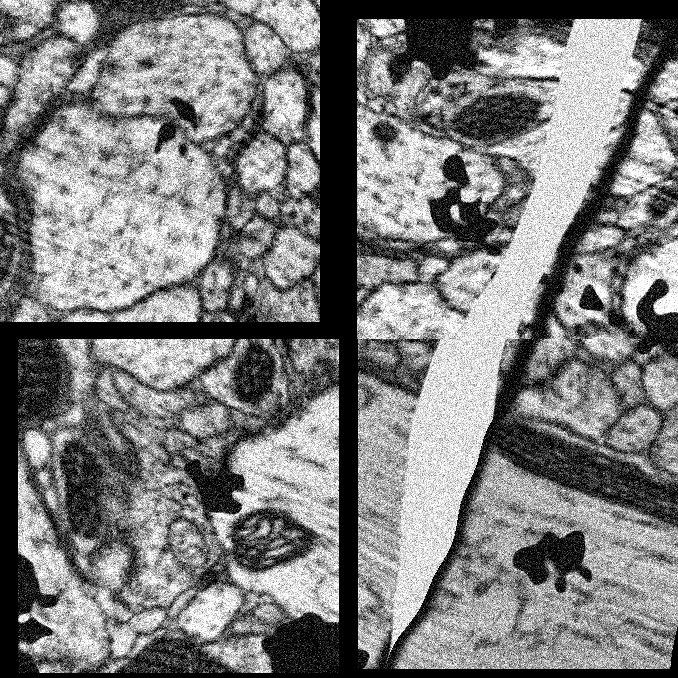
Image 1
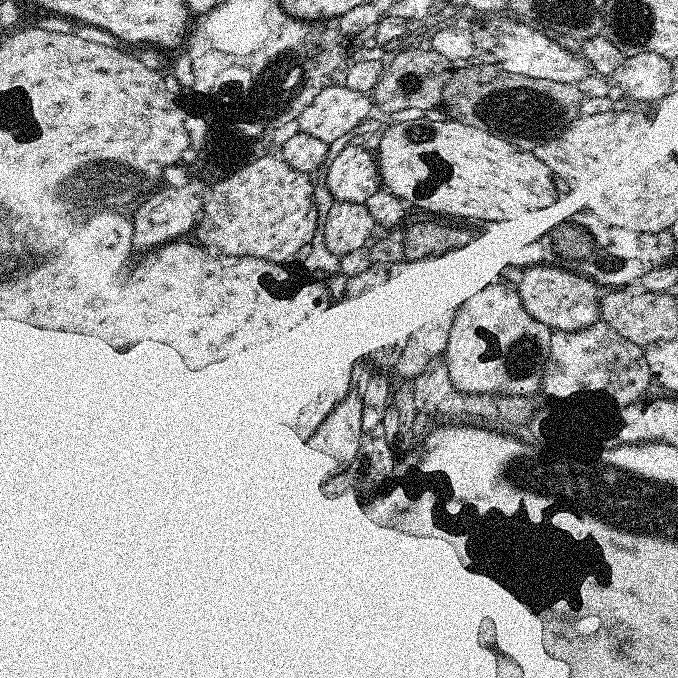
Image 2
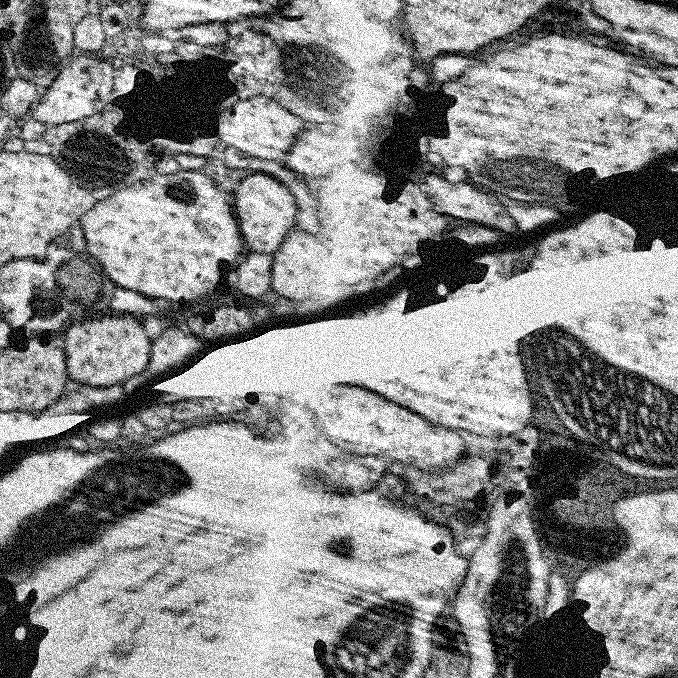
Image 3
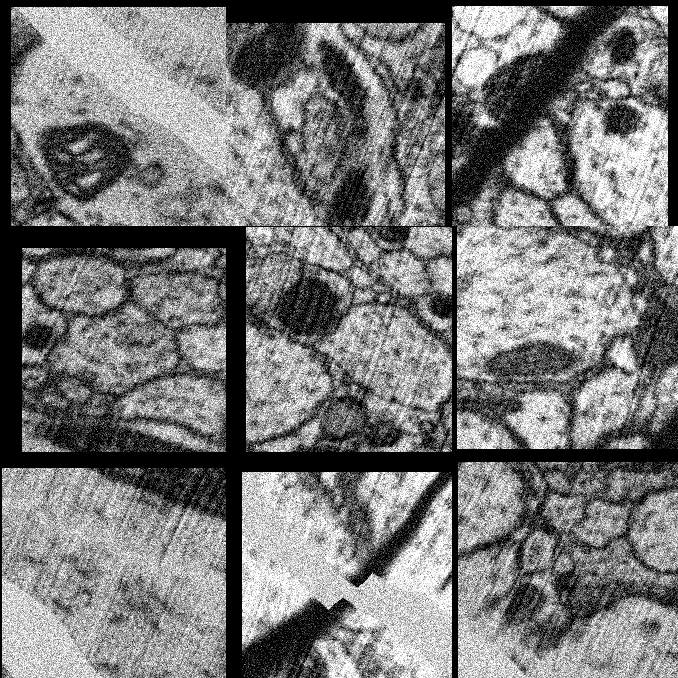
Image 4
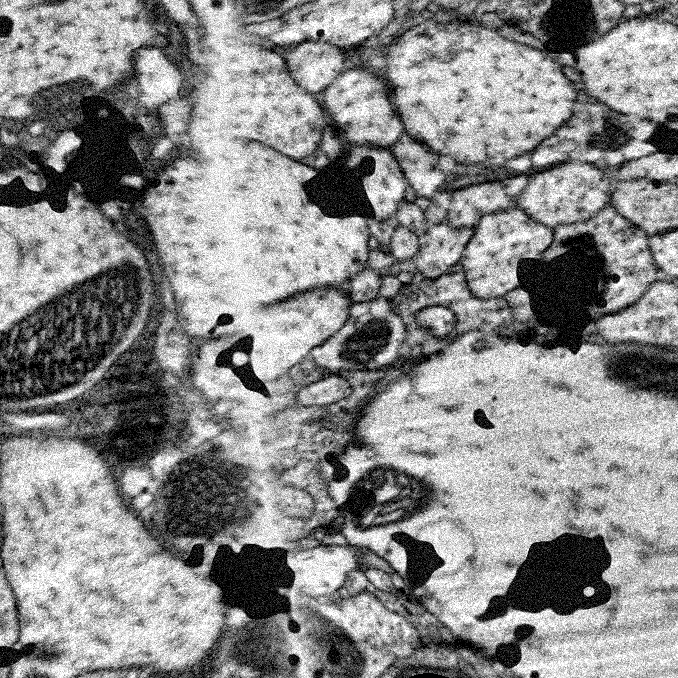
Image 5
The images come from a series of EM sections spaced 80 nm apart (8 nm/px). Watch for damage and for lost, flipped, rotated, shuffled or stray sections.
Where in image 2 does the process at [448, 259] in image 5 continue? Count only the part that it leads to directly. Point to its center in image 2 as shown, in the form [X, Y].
[429, 332]

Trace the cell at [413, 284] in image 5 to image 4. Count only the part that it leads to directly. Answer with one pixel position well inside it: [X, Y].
[596, 568]

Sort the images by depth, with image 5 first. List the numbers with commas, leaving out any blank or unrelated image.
5, 1, 4, 2, 3

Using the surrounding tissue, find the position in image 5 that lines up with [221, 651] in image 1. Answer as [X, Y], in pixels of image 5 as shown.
[331, 606]

